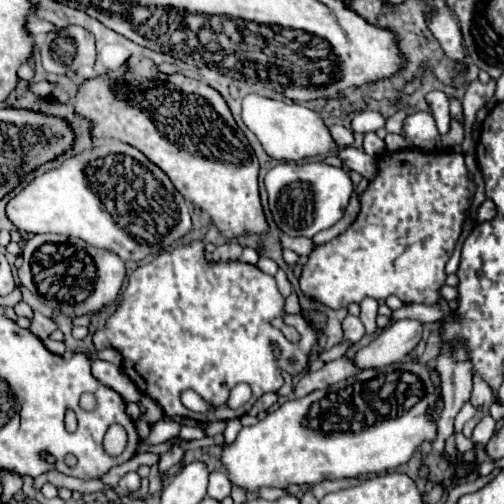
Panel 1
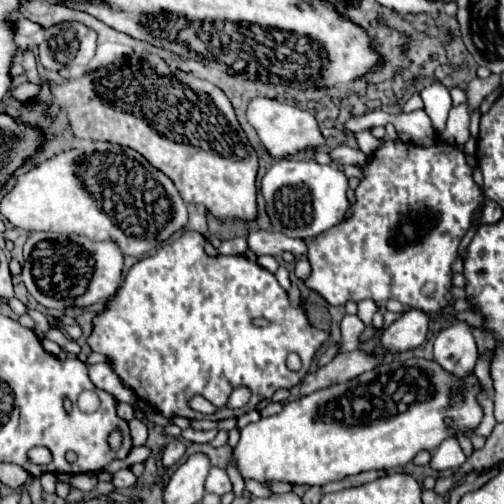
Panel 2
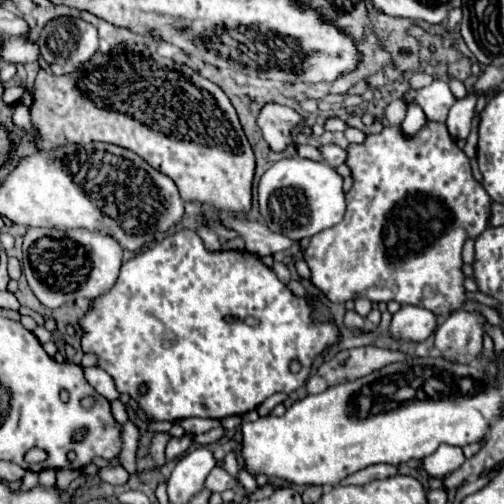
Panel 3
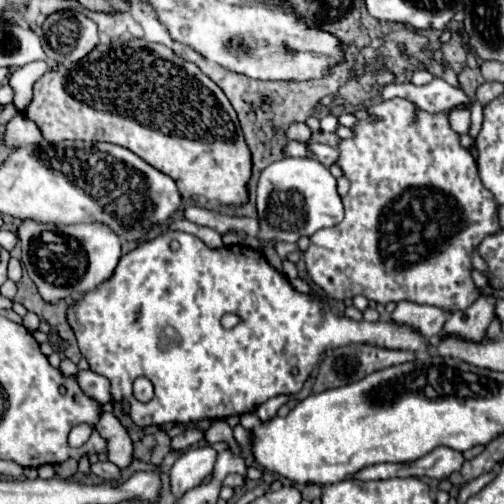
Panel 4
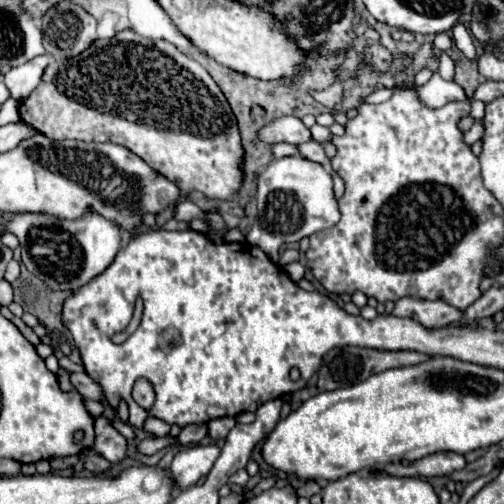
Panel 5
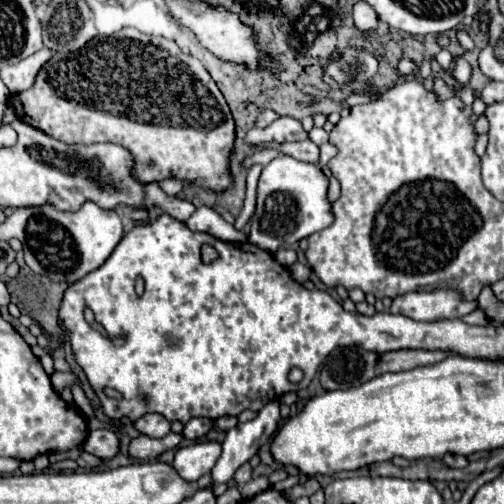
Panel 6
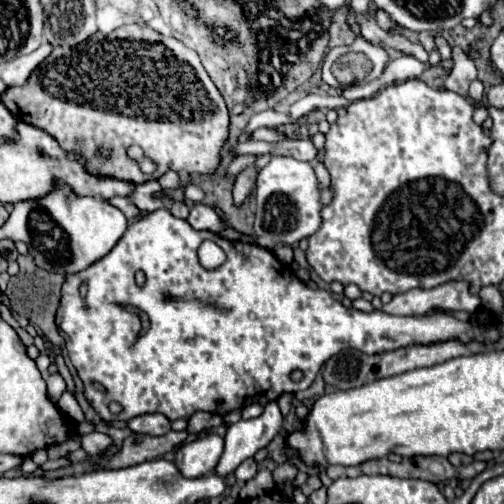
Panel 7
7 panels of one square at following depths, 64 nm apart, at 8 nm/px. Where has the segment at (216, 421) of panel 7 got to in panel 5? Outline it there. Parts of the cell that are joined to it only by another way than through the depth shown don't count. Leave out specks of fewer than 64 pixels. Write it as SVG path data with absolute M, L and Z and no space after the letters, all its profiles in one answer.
M188 424L182 428L178 442L180 444L198 444L208 434L208 424Z

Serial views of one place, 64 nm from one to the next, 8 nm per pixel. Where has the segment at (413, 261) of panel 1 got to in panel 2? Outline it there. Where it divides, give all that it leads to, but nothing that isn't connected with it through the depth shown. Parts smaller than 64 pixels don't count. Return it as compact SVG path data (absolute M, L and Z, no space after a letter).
M382 138L380 146L368 158L368 164L364 164L364 168L360 168L360 170L362 170L362 180L360 180L358 188L354 190L354 204L350 206L352 214L346 220L342 220L340 224L336 224L334 228L330 228L328 232L322 232L314 240L310 240L310 244L308 244L308 260L310 260L310 266L312 266L312 274L306 280L306 286L316 290L318 294L322 294L332 306L346 304L348 300L360 302L364 298L370 298L374 302L386 302L386 300L394 298L394 300L402 302L406 308L418 308L418 310L424 310L424 312L430 312L430 314L442 312L444 308L450 308L452 306L452 292L450 290L452 290L452 276L454 276L452 264L458 258L460 240L472 228L472 222L480 220L480 212L484 208L482 188L472 180L472 168L466 162L464 152L456 146L452 146L452 144L442 142L440 138L432 146L418 146L418 144L410 144L410 142L402 142L402 140Z

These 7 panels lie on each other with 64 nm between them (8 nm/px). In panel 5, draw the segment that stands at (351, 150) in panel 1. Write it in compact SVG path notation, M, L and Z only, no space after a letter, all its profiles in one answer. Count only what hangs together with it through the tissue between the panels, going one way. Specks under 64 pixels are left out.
M310 140L310 142L304 142L304 144L298 144L298 154L306 160L312 160L312 162L318 162L318 164L324 164L328 158L324 156L324 150L322 150L322 144Z

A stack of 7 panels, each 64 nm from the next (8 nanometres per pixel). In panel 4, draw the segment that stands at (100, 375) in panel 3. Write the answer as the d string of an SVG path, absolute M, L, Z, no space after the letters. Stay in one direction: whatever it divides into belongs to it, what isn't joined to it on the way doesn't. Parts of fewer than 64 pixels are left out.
M78 370L76 374L76 382L80 384L80 388L84 390L86 396L90 396L92 400L100 402L100 404L106 404L112 400L112 394L110 394L110 384L104 376L100 374L94 374L92 370Z

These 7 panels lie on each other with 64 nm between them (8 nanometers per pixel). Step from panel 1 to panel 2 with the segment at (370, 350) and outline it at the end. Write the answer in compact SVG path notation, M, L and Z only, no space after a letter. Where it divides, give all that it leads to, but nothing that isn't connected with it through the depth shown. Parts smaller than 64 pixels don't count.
M408 308L406 312L400 314L400 318L392 322L390 328L382 332L380 338L382 348L392 354L414 350L426 342L428 326L430 326L430 316L426 312Z

